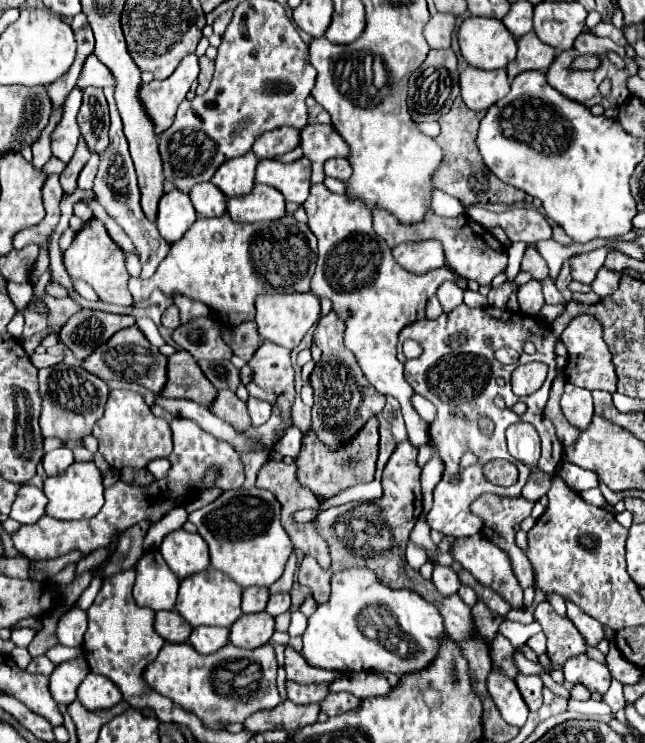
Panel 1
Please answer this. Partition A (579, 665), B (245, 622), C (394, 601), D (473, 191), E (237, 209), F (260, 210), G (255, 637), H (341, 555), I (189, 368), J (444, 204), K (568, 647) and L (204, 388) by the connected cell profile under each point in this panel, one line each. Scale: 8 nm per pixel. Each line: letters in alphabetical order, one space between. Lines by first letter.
A
B G
C
D
E F
H
I L
J
K

